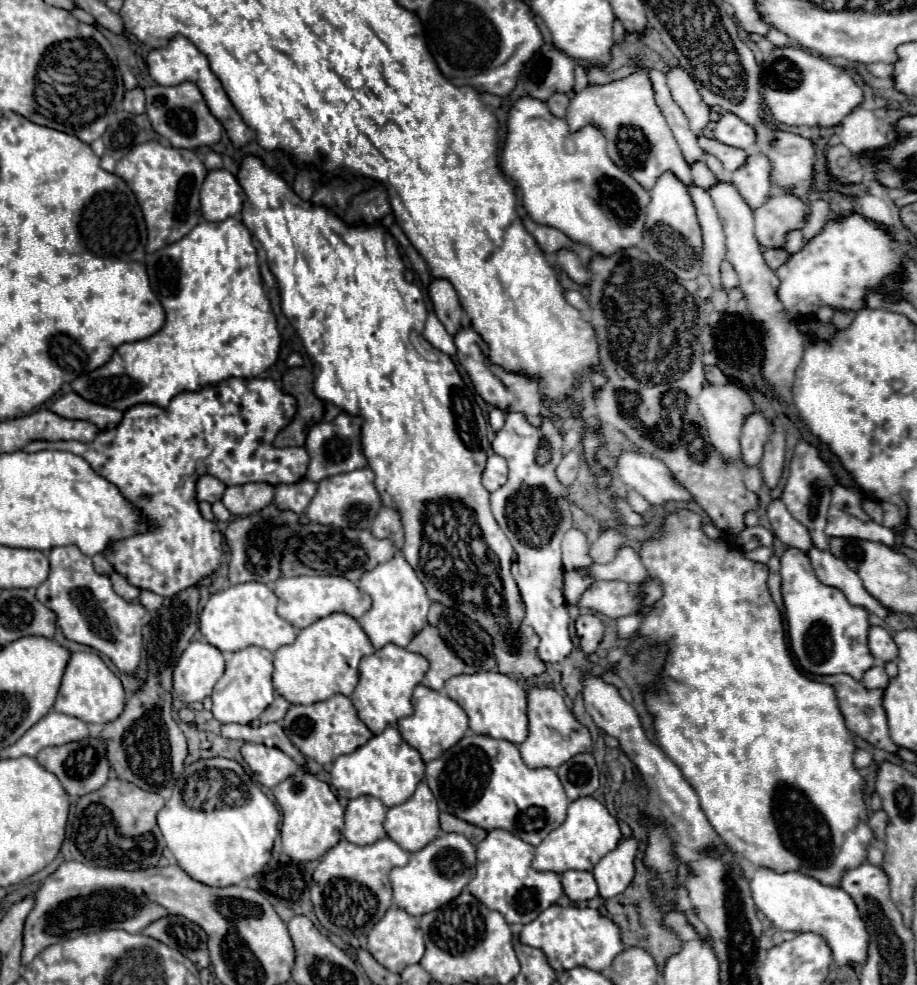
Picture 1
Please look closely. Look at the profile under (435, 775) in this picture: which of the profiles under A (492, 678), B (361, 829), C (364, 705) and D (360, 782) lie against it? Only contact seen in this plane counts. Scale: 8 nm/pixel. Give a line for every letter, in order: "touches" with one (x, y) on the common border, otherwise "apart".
A: touches (494, 737)
B: apart
C: apart
D: touches (424, 771)

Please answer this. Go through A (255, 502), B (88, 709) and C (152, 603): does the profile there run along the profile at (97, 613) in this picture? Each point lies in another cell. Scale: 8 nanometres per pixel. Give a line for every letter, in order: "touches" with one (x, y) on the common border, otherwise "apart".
A: apart
B: touches (97, 652)
C: touches (144, 607)

